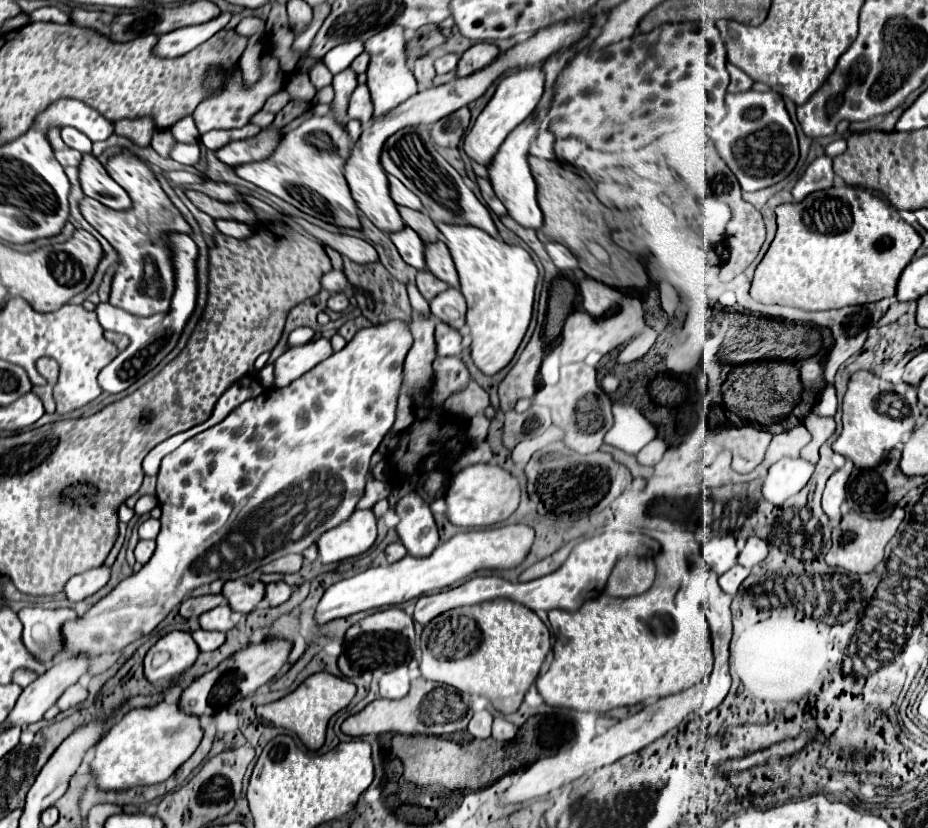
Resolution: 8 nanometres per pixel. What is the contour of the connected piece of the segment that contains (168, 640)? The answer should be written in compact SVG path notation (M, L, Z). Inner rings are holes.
M170 632L162 636L144 658L144 676L156 684L188 670L198 658L196 644L188 632Z

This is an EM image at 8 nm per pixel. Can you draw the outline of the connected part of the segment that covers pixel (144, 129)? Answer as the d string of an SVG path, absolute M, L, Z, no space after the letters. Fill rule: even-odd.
M140 118L140 120L120 120L114 124L116 134L122 138L128 138L132 144L144 148L148 146L152 134L154 134L154 122L150 118Z

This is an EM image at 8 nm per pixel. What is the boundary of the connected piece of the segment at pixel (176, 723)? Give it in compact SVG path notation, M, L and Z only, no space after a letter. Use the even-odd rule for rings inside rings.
M160 702L160 706L152 706L152 710L130 710L94 746L94 758L88 764L90 774L102 792L122 792L134 786L160 784L194 754L200 738L202 728L198 718L178 710L176 702Z

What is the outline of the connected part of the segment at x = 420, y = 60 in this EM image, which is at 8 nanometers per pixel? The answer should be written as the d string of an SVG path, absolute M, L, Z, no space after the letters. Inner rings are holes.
M432 52L422 54L422 56L418 56L418 58L414 60L414 68L412 68L414 78L416 78L416 82L418 82L420 86L424 86L424 88L430 88L430 86L432 86L432 78L436 76L432 62L434 62Z

